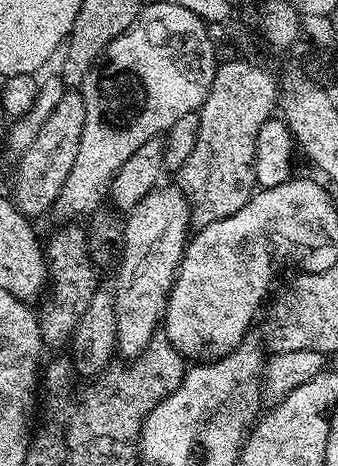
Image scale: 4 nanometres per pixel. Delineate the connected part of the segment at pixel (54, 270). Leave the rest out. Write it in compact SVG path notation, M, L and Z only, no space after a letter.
M75 226L60 227L63 229L45 244L45 255L49 261L49 296L51 292L51 300L44 299L38 305L37 315L40 337L48 349L59 348L62 344L63 347L70 345L75 328L81 322L81 314L89 310L89 302L93 298L95 289L101 284L98 274L95 273L98 272L97 266L91 261L89 254L87 228L71 227Z

